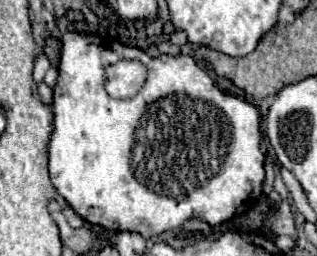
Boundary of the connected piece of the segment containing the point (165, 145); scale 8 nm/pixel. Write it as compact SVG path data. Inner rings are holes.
M66 33L62 37L62 53L60 53L58 71L60 71L60 77L58 77L56 87L54 87L54 103L52 103L54 131L52 131L52 137L48 143L50 179L52 179L54 187L58 189L58 193L70 203L70 207L88 223L102 225L102 227L112 229L112 231L136 231L144 239L150 239L150 237L156 237L168 229L180 227L184 221L188 221L192 217L202 219L210 225L220 225L220 223L232 219L234 215L244 213L260 197L262 181L264 181L264 161L266 161L264 153L260 151L260 113L248 101L222 93L214 85L210 75L206 71L202 71L190 55L178 55L178 57L160 55L158 59L152 59L142 49L136 49L136 47L124 47L116 41L108 43L96 35ZM120 59L138 59L148 69L148 77L146 77L144 87L132 99L110 99L110 95L104 89L104 71L108 69L108 65L112 65Z

